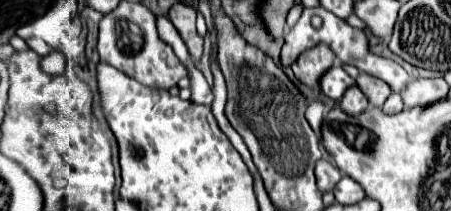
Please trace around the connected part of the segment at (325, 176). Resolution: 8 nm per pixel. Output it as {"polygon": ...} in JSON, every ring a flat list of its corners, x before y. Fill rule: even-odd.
{"polygon":[[321,159,315,167,315,175,317,175,317,187,325,193,325,191,333,191,333,187,339,183,341,179,341,171,331,165,327,159]]}

